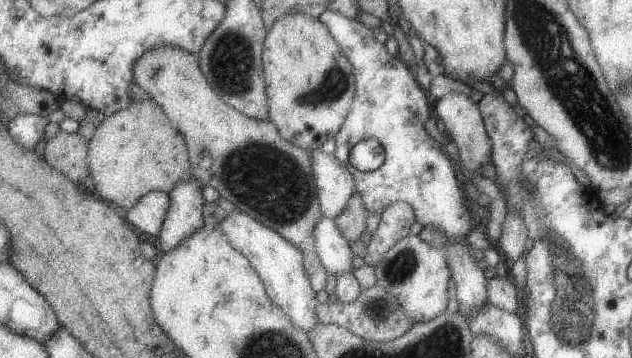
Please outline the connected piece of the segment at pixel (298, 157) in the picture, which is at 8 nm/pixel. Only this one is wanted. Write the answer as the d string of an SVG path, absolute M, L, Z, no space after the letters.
M157 46L143 52L143 56L139 56L133 64L133 86L135 90L147 92L149 98L163 108L169 122L185 136L193 178L197 178L203 188L215 188L219 192L219 198L235 204L239 212L245 212L263 226L281 234L285 240L293 242L299 250L303 250L303 260L317 260L311 230L323 212L317 198L309 150L297 148L295 144L281 138L271 120L259 122L247 118L245 114L221 102L221 98L207 84L207 78L201 74L197 54L191 54L177 46Z

